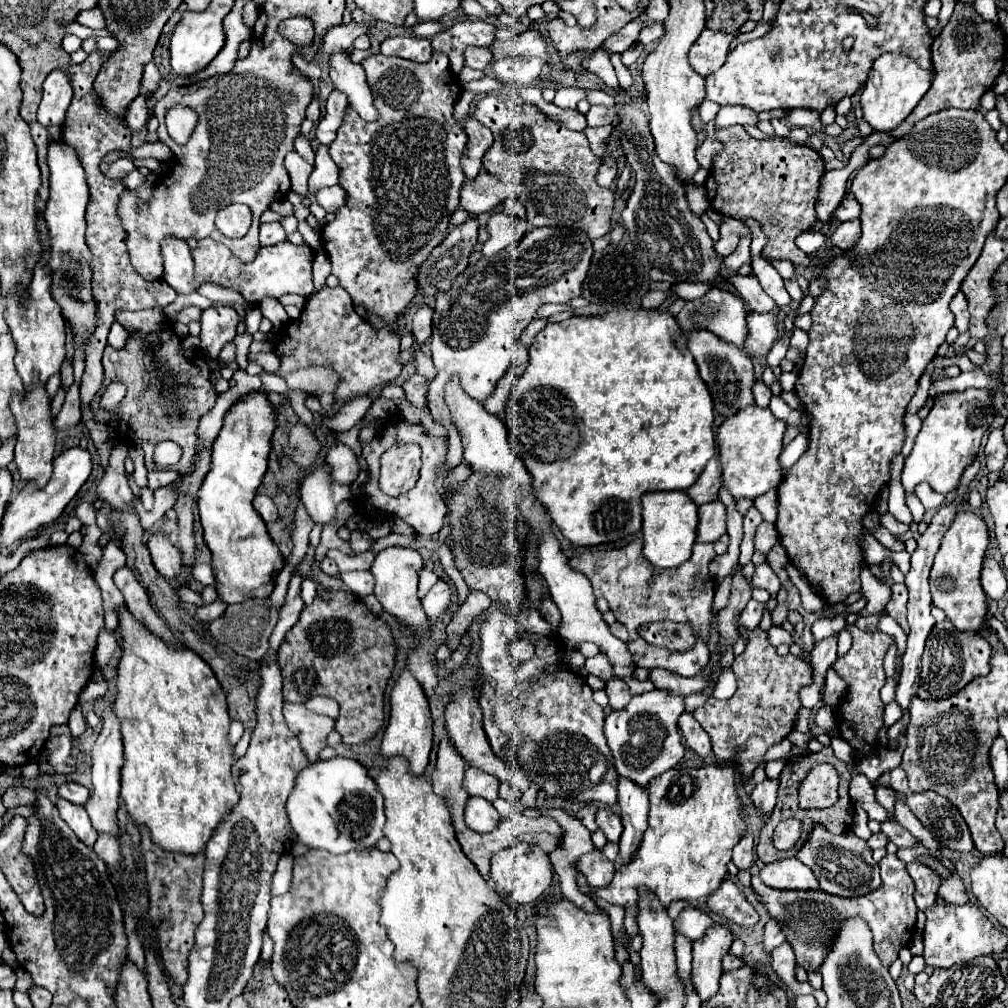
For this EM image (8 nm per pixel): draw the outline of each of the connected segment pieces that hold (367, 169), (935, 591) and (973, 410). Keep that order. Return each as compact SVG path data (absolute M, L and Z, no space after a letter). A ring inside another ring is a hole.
M432 52L426 64L374 54L362 60L362 68L366 70L380 118L376 122L362 122L360 116L348 110L336 140L330 144L330 158L340 168L338 184L346 190L346 206L336 212L334 222L324 226L322 240L332 262L332 274L340 280L352 302L362 304L368 312L380 316L394 334L400 334L398 316L418 294L414 282L418 266L446 238L450 218L458 208L458 194L464 182L460 156L468 136L454 122L452 106L462 88L460 80L450 72L444 52Z
M958 512L952 526L942 538L930 572L932 602L946 612L946 618L962 632L978 632L988 614L988 600L980 586L982 558L988 548L988 526L972 512Z
M964 390L964 392L948 392L938 394L934 398L934 406L926 420L922 422L922 430L914 440L914 448L906 458L906 466L902 472L902 484L908 494L914 494L914 488L920 482L928 482L932 490L940 494L954 492L964 468L972 462L978 452L982 434L990 428L992 416L992 400L990 390Z

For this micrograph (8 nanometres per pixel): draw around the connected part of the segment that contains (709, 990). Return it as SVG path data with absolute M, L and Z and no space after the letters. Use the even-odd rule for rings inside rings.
M714 924L702 940L692 944L692 972L690 982L700 1000L710 1000L718 994L718 980L722 976L722 956L730 950L734 936L730 928Z

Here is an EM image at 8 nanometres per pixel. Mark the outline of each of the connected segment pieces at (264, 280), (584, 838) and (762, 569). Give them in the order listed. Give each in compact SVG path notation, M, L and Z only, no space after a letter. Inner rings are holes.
M198 240L198 248L192 250L194 256L194 274L198 286L202 282L214 282L218 286L238 290L250 304L258 304L264 296L280 298L282 294L300 294L310 296L310 280L312 280L312 260L314 252L308 244L292 244L288 240L260 248L256 260L250 264L242 264L224 244L214 240Z
M544 810L544 814L556 818L558 824L568 832L568 836L564 836L562 844L550 854L550 860L554 864L554 872L558 874L564 898L570 900L572 904L576 904L578 908L582 908L584 912L604 912L602 908L596 906L594 900L584 896L576 884L578 874L576 874L574 864L578 862L578 858L582 854L586 854L594 848L594 844L590 840L590 832L580 824L580 820L570 818L564 810Z
M764 562L764 564L756 566L754 578L752 578L752 586L764 588L770 596L776 596L778 590L780 590L780 580L778 580L778 576L774 574L774 570Z

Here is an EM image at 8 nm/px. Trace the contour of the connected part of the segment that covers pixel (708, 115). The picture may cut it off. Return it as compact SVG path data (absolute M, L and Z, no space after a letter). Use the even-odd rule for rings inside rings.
M704 100L704 104L700 106L700 116L704 122L710 122L718 110L720 110L720 104L716 104L712 100Z

